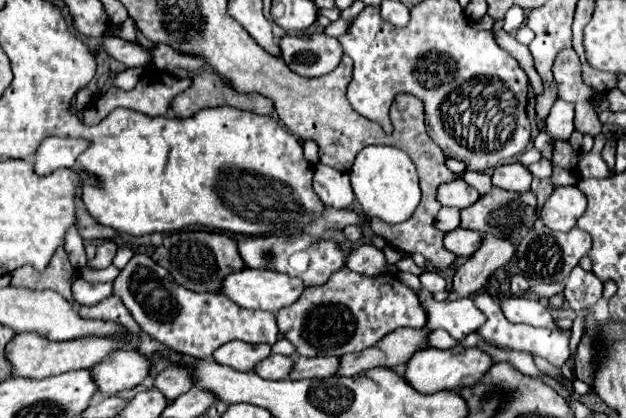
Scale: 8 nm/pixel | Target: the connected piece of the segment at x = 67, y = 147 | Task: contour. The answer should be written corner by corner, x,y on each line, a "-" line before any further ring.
46,137
34,153
34,171
36,175
48,175
56,169
72,169
78,155
88,147
84,139
62,139

